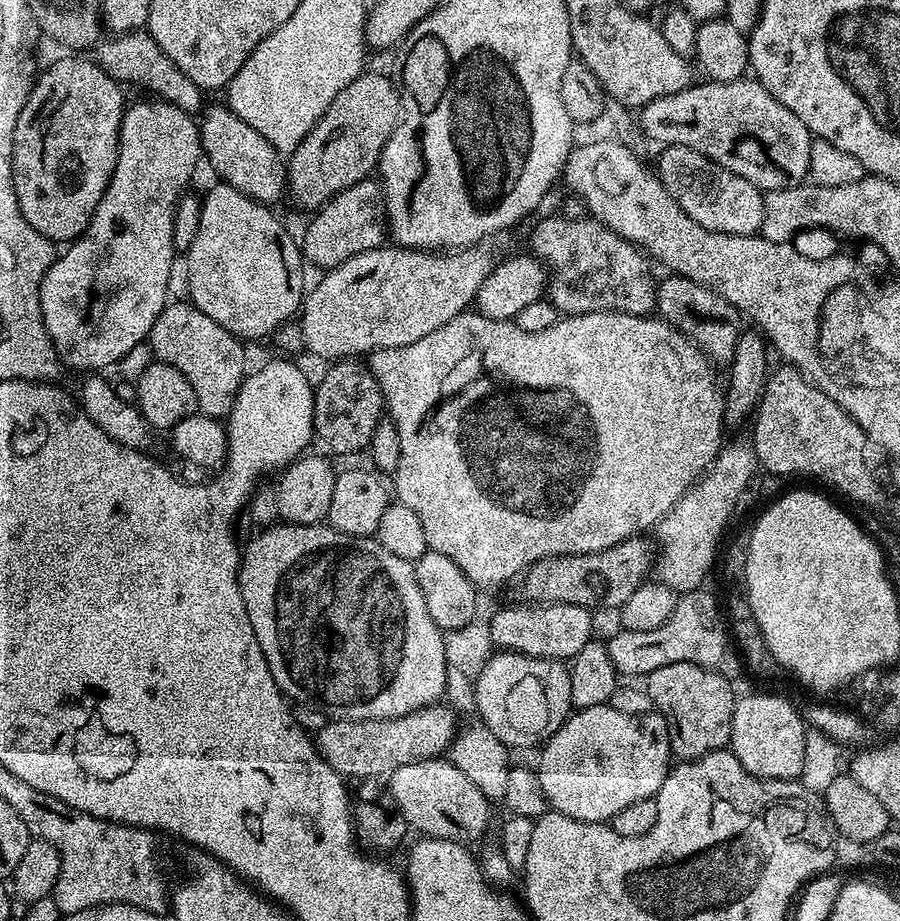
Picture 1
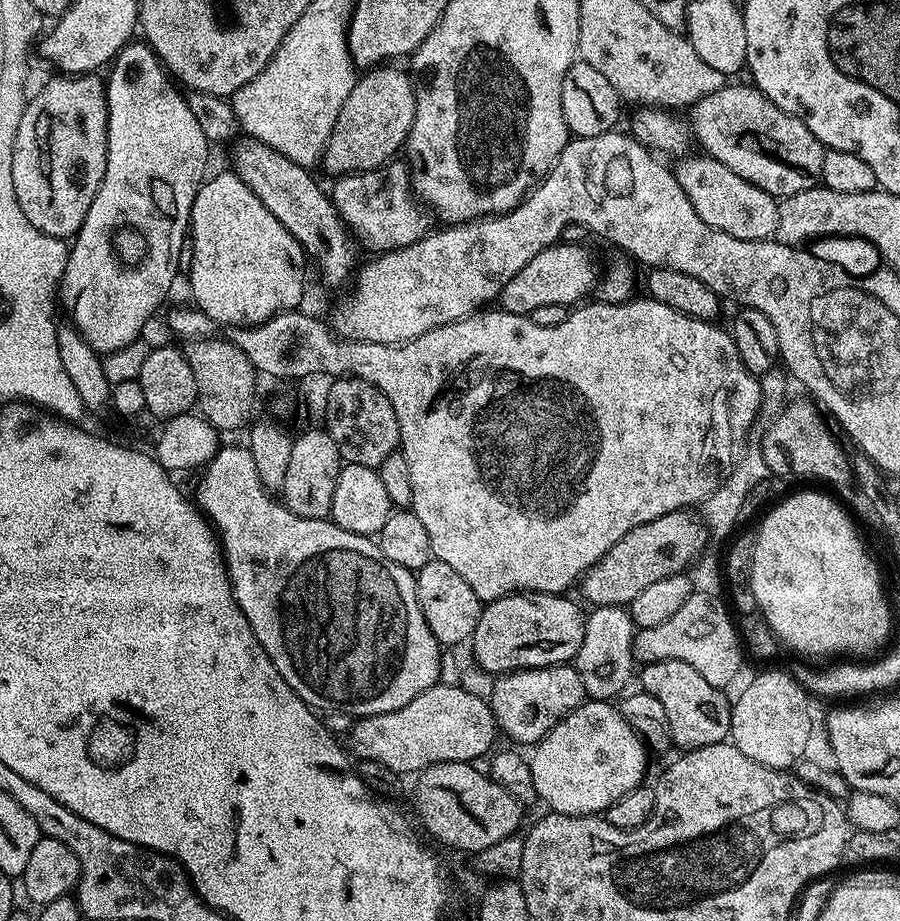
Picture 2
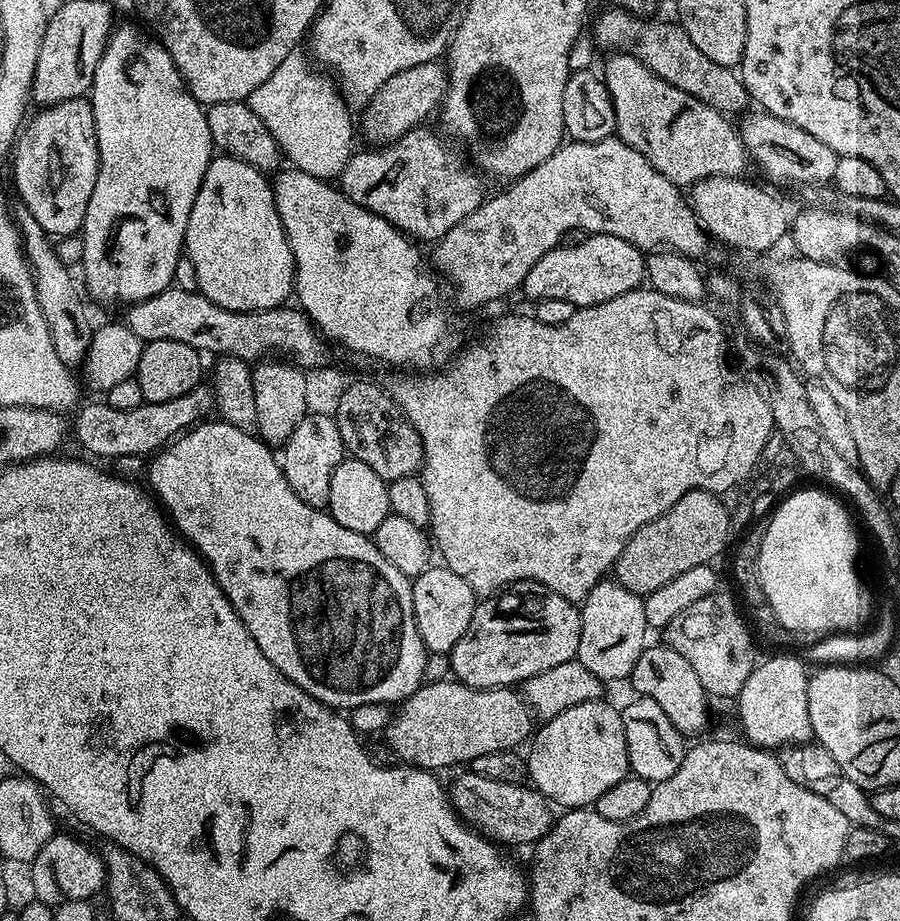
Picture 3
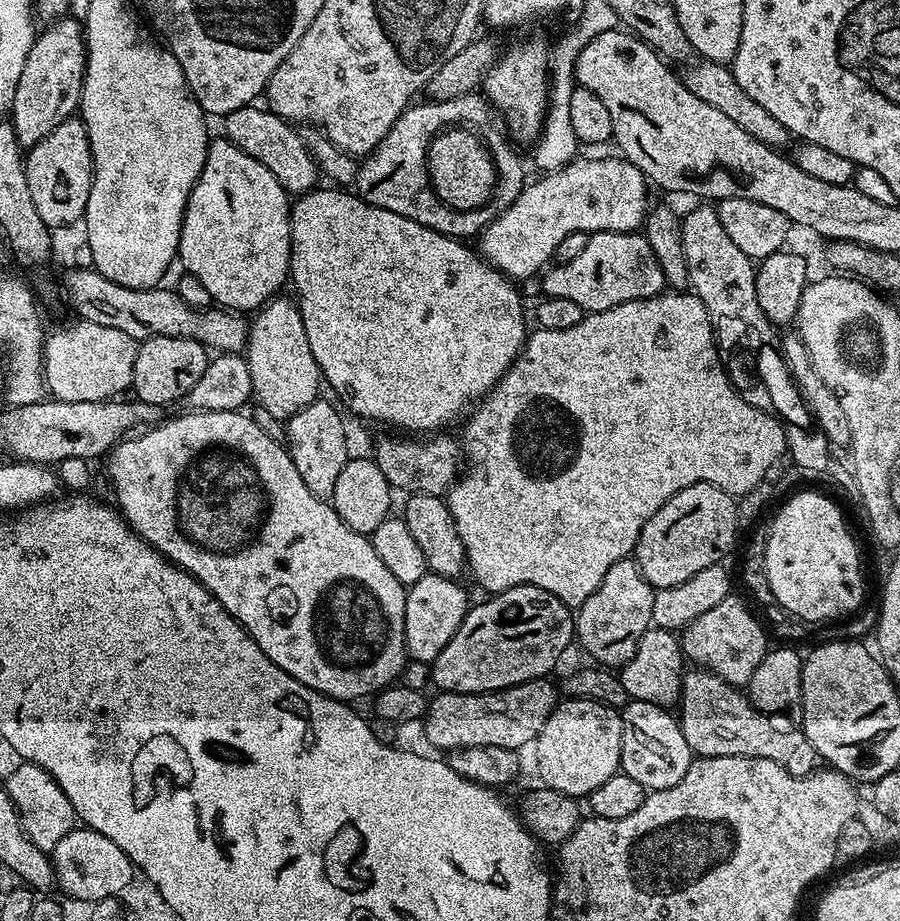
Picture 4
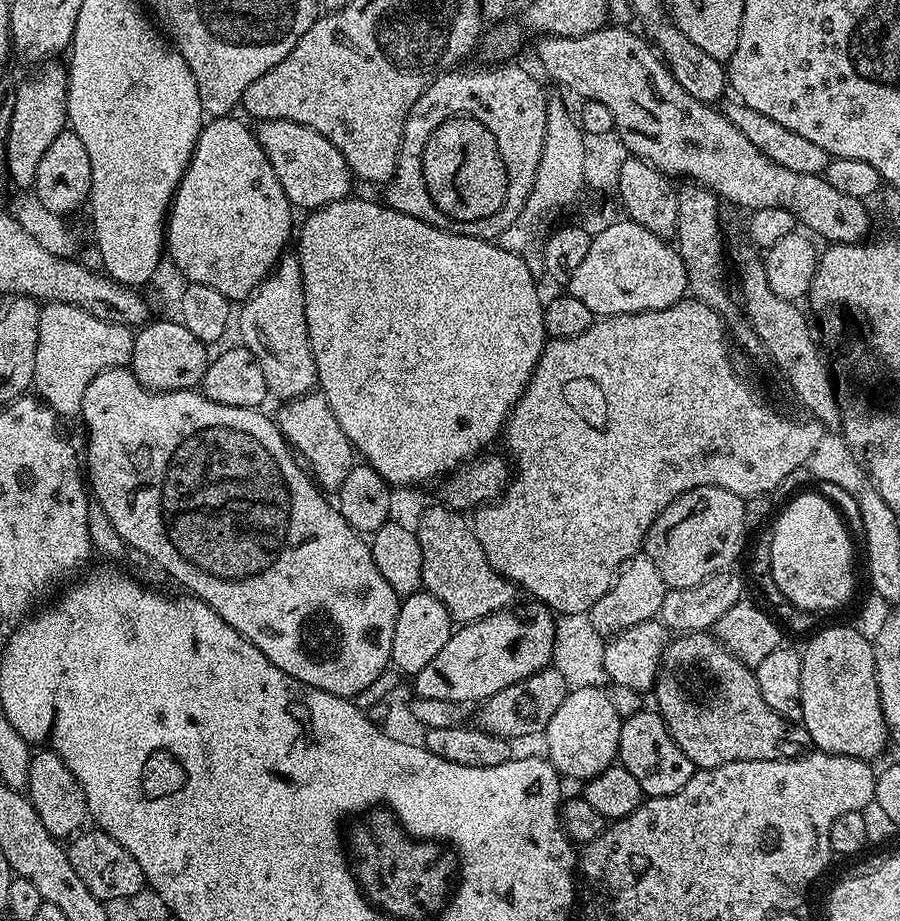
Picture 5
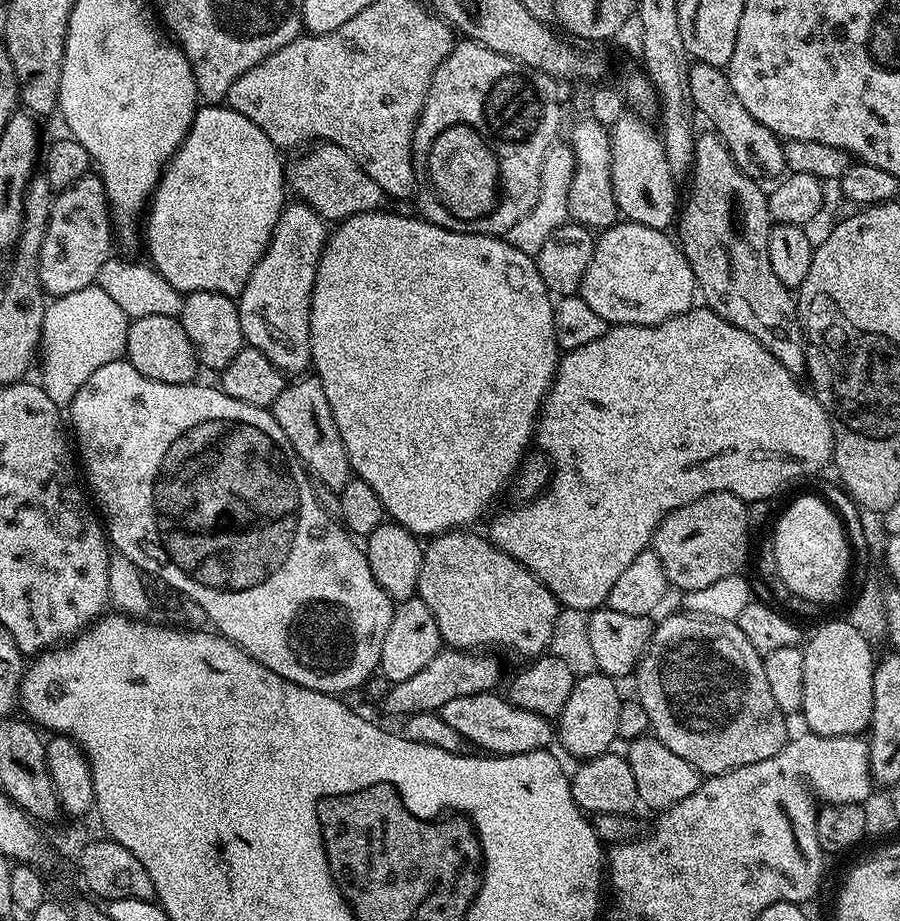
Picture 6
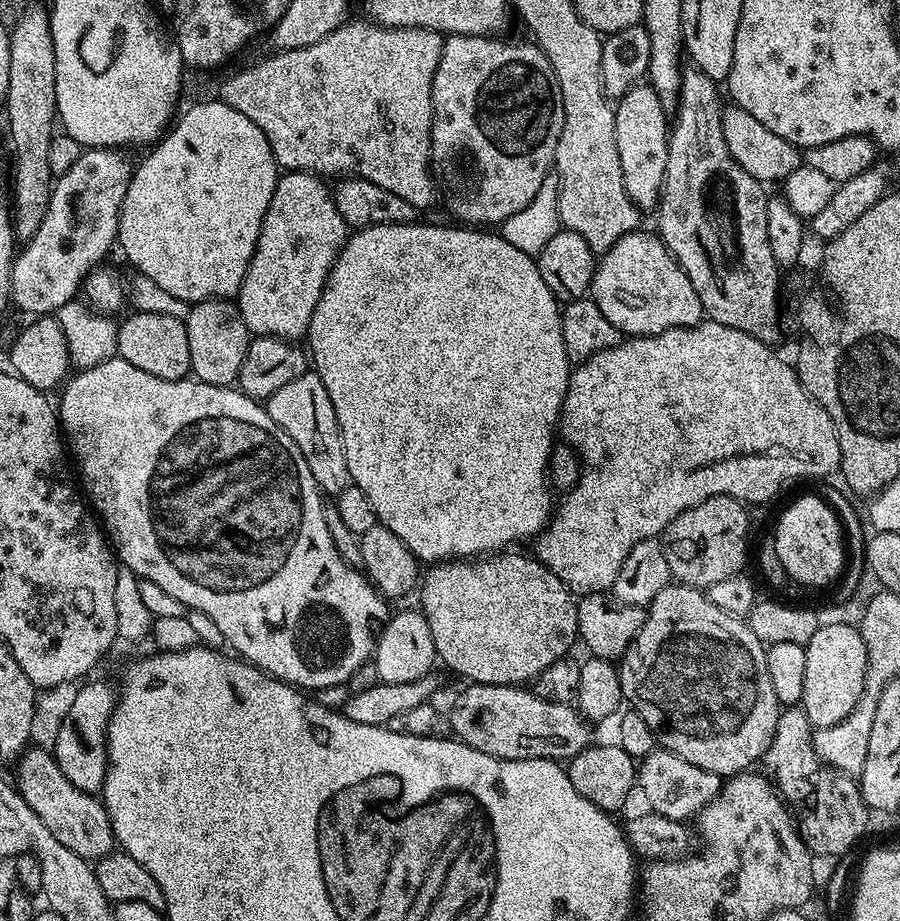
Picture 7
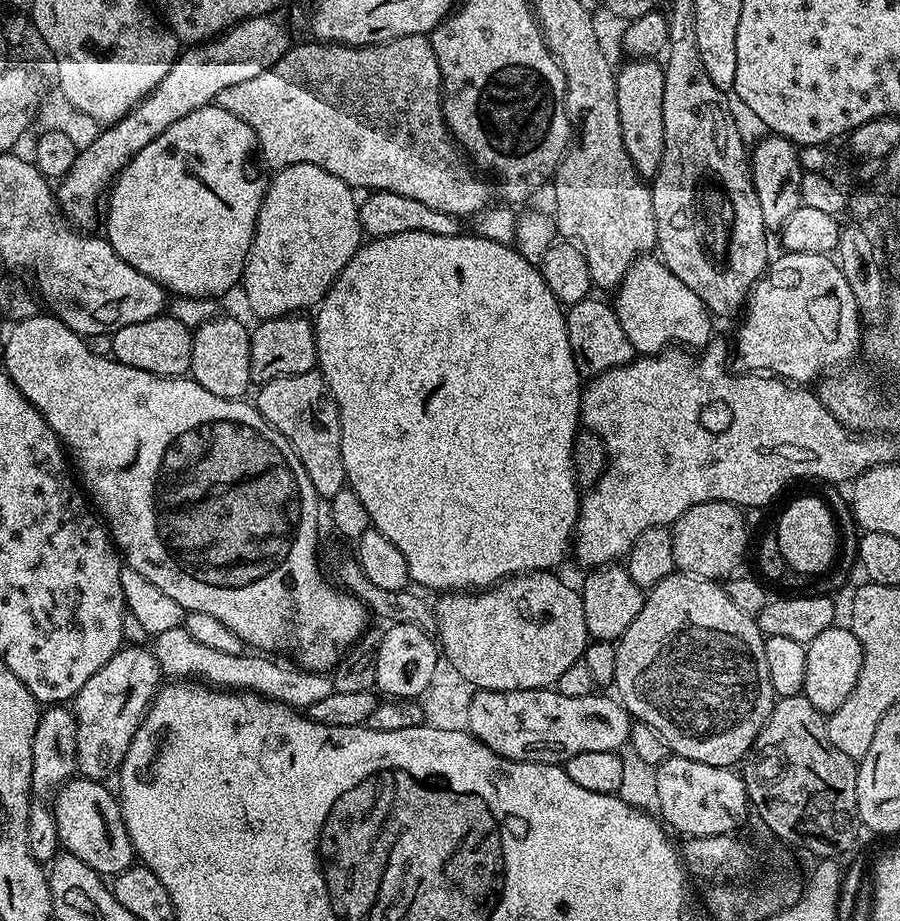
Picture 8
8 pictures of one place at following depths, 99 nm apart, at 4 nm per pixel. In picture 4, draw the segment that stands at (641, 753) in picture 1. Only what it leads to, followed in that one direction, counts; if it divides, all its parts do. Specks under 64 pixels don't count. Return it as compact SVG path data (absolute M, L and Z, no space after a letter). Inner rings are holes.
M568 698L557 703L555 710L546 718L546 726L536 736L536 768L540 771L539 783L545 788L553 788L573 798L587 798L606 778L620 771L620 755L622 754L622 730L624 722L621 713L615 708L607 708L593 700Z

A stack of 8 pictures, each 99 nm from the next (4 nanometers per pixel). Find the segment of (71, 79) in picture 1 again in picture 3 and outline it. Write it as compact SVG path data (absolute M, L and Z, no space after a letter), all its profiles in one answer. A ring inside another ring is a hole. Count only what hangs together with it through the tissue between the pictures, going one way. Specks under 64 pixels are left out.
M88 98L67 100L61 104L41 107L37 112L40 113L33 120L31 117L27 121L14 145L14 155L10 160L12 180L16 183L17 194L20 195L19 203L30 210L30 214L34 214L38 226L42 226L49 237L74 236L83 229L86 206L90 206L90 194L94 194L94 182L98 178L100 165L92 101Z

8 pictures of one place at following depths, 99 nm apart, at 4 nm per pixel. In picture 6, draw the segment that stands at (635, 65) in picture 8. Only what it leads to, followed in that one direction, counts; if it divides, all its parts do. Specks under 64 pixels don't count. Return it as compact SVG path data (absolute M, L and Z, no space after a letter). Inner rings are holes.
M625 114L610 129L610 182L614 186L617 213L625 221L661 230L671 229L678 216L677 177L666 162L659 131L640 116Z

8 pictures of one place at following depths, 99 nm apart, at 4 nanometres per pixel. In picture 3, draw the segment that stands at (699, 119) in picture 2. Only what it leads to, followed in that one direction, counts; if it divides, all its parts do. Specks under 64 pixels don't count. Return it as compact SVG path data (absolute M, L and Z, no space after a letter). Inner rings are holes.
M748 110L739 117L738 131L751 163L756 164L776 184L828 184L834 178L834 166L840 157L830 146L818 142L814 134L806 134L788 120L763 110Z

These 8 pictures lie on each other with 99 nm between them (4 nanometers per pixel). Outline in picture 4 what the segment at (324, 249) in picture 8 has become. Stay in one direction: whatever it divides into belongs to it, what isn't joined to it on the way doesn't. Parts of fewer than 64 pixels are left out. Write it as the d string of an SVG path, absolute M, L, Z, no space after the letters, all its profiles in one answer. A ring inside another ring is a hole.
M280 299L269 300L251 317L246 359L255 403L275 420L287 422L321 395L322 377L318 362L314 362L314 354L310 354L310 341L306 338L306 326L302 326L297 301Z

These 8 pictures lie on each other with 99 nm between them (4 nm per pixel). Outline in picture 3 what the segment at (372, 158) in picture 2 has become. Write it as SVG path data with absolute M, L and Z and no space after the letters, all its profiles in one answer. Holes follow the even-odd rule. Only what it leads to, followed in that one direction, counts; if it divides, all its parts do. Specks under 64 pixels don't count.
M431 60L410 66L410 70L402 70L402 74L394 74L394 78L385 82L362 110L364 132L368 135L369 145L392 144L412 128L421 127L427 121L424 119L443 105L445 91L446 68L443 63Z

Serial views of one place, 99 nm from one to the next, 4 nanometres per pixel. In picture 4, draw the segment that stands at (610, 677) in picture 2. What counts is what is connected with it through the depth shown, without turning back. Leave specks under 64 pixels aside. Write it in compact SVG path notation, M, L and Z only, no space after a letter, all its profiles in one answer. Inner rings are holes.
M625 558L614 562L610 570L606 570L606 578L602 578L602 586L586 598L574 612L574 636L580 644L593 656L597 665L609 670L616 670L630 658L634 658L634 650L638 650L638 642L642 634L653 627L652 611L654 610L655 591L644 581L638 570L635 559Z

